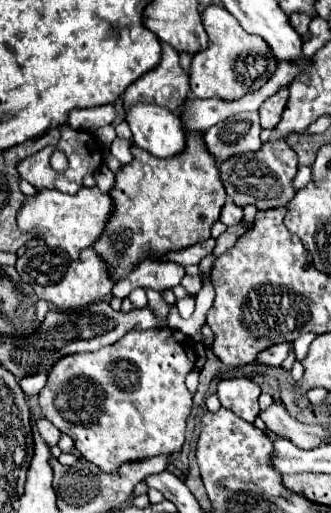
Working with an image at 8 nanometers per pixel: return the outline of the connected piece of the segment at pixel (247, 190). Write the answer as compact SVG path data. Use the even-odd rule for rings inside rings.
M270 140L262 144L258 152L244 152L232 156L220 164L220 178L226 188L226 194L234 204L248 206L254 204L258 210L270 210L286 206L294 198L292 180L298 170L296 152L286 144L286 140Z

